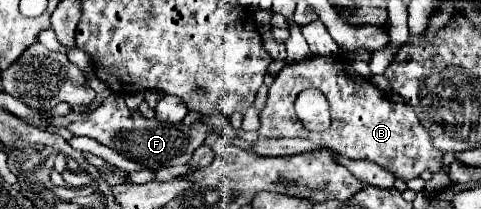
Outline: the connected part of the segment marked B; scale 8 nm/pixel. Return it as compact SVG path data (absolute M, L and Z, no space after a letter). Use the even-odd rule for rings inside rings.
M309 56L301 62L285 64L269 88L257 132L263 138L309 138L311 142L337 150L351 160L371 160L385 166L401 180L417 178L423 170L439 172L443 158L441 150L431 144L429 132L421 126L413 108L405 102L403 106L393 106L387 94L373 86L367 78L359 76L351 62L343 56ZM307 88L319 88L329 100L331 126L325 132L307 130L295 116L293 102L297 94Z

